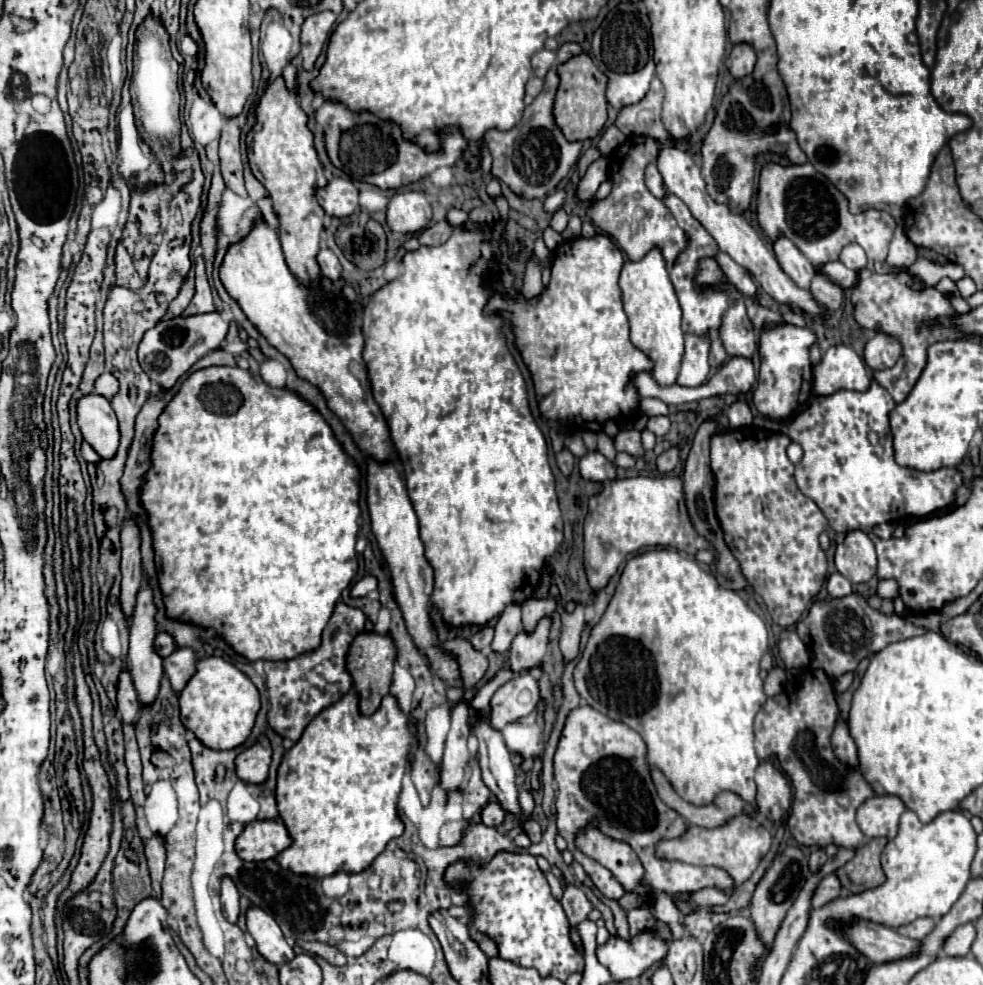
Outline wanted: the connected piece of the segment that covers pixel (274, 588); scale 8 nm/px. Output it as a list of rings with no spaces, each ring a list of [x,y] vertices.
[[[210,366],[192,372],[172,396],[158,418],[158,430],[152,438],[150,468],[144,474],[144,484],[140,488],[140,502],[148,516],[148,526],[152,530],[154,562],[158,570],[158,586],[162,592],[162,602],[166,616],[194,626],[214,628],[236,654],[248,660],[290,660],[304,652],[316,650],[320,646],[320,636],[332,610],[356,574],[356,532],[358,532],[358,468],[346,456],[338,440],[334,438],[326,420],[294,392],[280,388],[274,390],[262,382],[260,376],[252,376],[238,366]]]

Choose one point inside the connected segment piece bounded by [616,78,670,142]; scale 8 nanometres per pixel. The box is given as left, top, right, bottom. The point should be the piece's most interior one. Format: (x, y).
(643, 118)

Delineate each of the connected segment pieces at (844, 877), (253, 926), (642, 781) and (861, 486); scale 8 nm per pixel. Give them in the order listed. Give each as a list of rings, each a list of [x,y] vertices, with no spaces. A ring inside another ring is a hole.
[[[872,838],[856,850],[856,856],[848,866],[836,870],[836,876],[844,888],[850,892],[864,892],[868,888],[880,886],[886,878],[880,866],[880,854],[886,846],[886,838]],[[846,868],[846,870],[844,870]]]
[[[252,906],[248,910],[246,926],[248,926],[248,932],[252,934],[252,938],[256,940],[258,952],[270,964],[282,966],[296,956],[294,950],[284,940],[284,934],[282,934],[280,926],[276,924],[276,920],[270,914],[266,914],[264,910],[260,910],[258,906]]]
[[[584,704],[574,708],[566,716],[566,724],[554,754],[554,778],[558,784],[556,798],[556,828],[558,834],[568,842],[568,850],[574,860],[588,872],[594,886],[606,898],[622,898],[624,886],[596,860],[582,854],[576,844],[576,832],[580,826],[598,820],[604,834],[632,844],[634,852],[640,856],[644,866],[642,884],[654,892],[678,894],[678,892],[696,892],[700,888],[716,886],[722,892],[730,894],[734,890],[732,878],[720,868],[698,868],[682,862],[666,862],[654,856],[654,846],[662,838],[676,838],[686,830],[686,820],[680,818],[672,808],[668,808],[656,794],[652,784],[648,764],[646,764],[646,744],[638,732],[634,732],[624,722],[616,722],[606,714]]]
[[[872,382],[866,392],[852,392],[852,390],[838,390],[832,396],[812,398],[808,408],[804,408],[792,422],[778,424],[776,428],[788,434],[794,442],[798,442],[804,450],[802,460],[796,464],[796,484],[798,488],[812,498],[824,516],[830,522],[834,532],[850,532],[850,530],[872,530],[876,524],[890,522],[896,516],[916,516],[924,518],[936,510],[942,510],[954,502],[954,490],[962,484],[962,474],[956,468],[940,468],[934,472],[918,472],[912,468],[902,468],[894,462],[892,452],[892,436],[888,414],[894,408],[892,396],[878,384]],[[874,432],[878,436],[878,444],[870,444],[868,434]]]

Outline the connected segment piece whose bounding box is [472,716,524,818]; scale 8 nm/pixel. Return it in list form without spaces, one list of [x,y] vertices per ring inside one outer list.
[[[484,716],[480,724],[472,728],[472,732],[478,736],[478,742],[480,742],[478,762],[480,762],[482,778],[486,786],[494,792],[494,796],[504,806],[504,810],[514,812],[520,818],[524,818],[518,806],[514,764],[510,760],[510,752],[504,744],[502,734],[490,726],[488,716]]]

